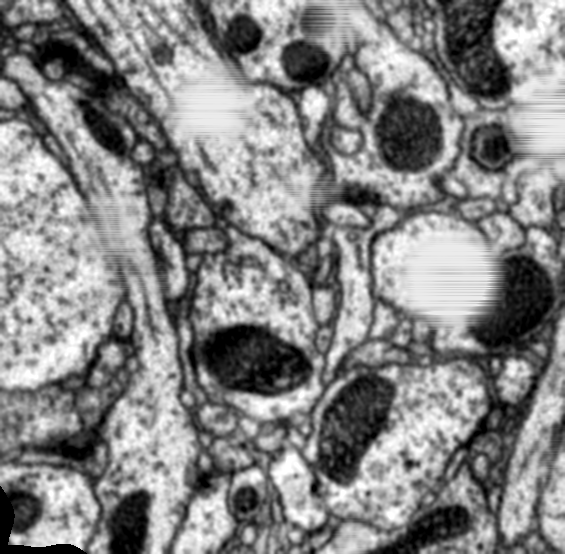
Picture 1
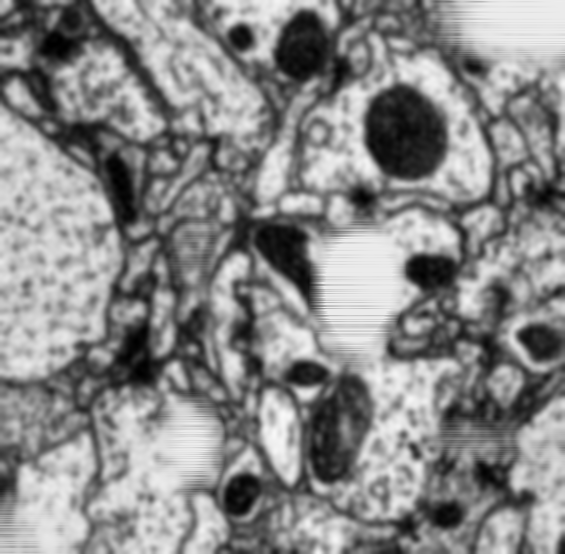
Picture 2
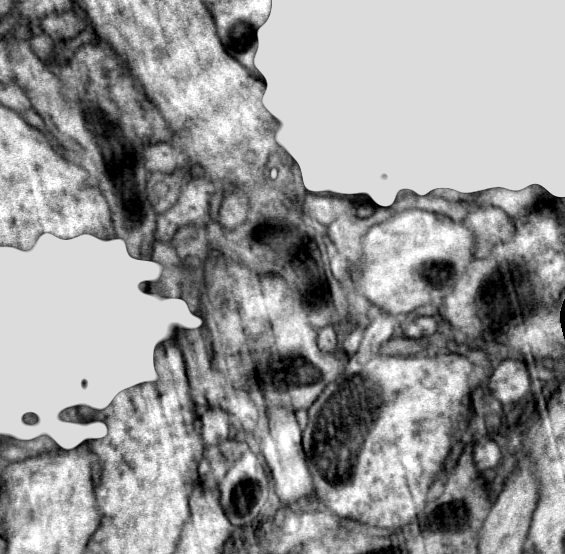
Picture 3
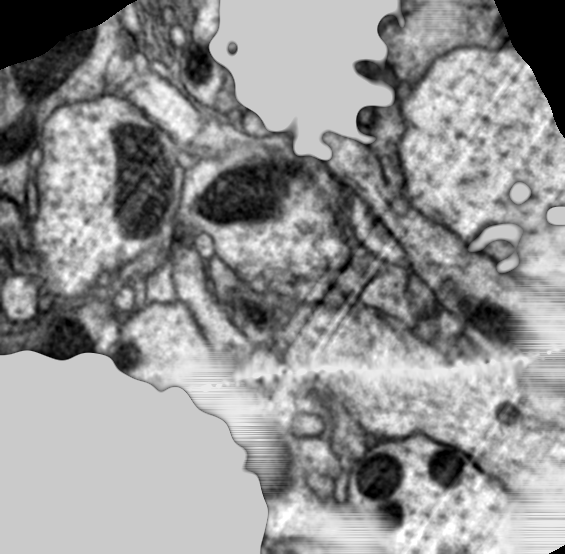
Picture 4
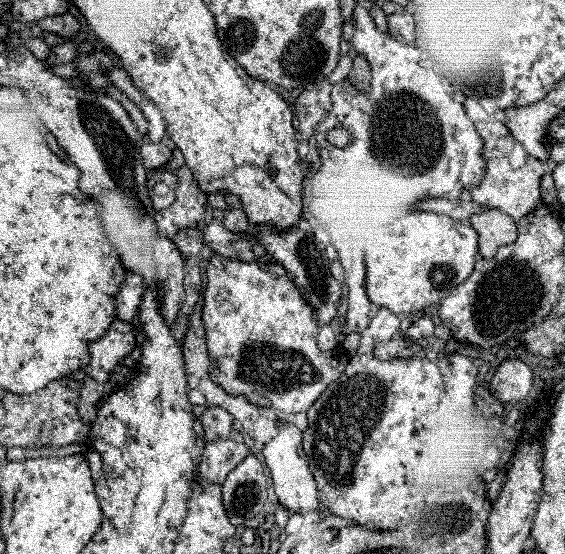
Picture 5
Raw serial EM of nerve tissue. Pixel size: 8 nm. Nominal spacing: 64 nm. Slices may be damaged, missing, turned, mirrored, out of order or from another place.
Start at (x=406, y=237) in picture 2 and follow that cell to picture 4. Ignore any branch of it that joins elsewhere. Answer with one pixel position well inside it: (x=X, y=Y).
(x=158, y=358)

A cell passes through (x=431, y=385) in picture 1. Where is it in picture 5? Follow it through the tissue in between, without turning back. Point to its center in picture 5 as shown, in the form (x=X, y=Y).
(x=380, y=437)

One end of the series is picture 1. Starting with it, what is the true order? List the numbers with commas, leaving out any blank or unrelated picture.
1, 4, 5, 3, 2

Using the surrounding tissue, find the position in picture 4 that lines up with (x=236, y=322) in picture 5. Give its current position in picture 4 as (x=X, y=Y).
(x=290, y=217)

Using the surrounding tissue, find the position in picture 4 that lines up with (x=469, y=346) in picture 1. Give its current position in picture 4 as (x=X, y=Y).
(x=74, y=308)

